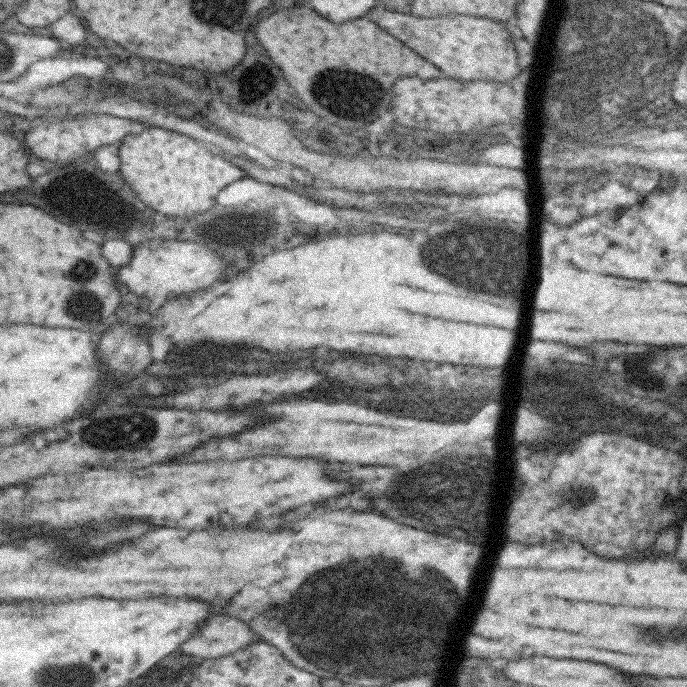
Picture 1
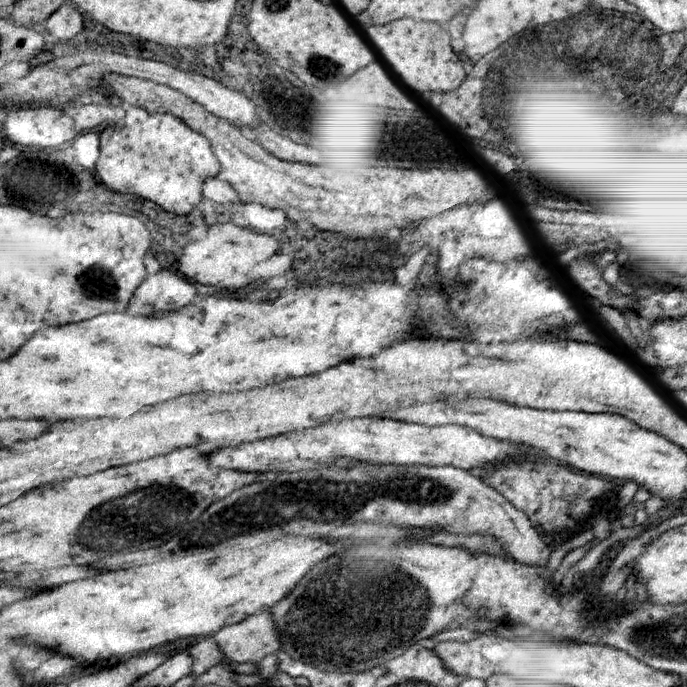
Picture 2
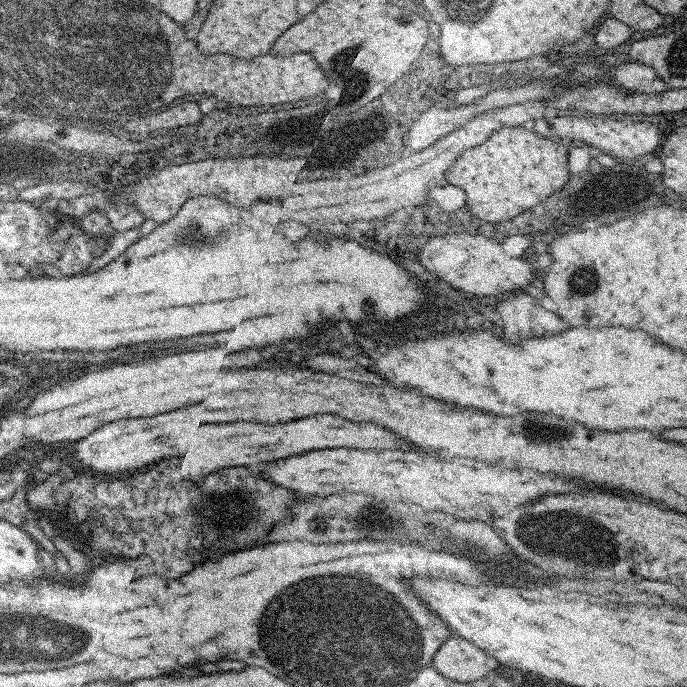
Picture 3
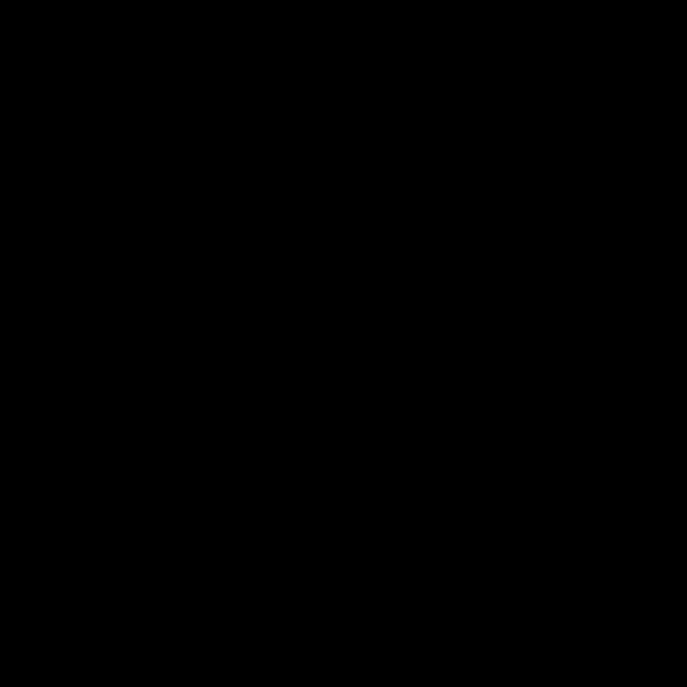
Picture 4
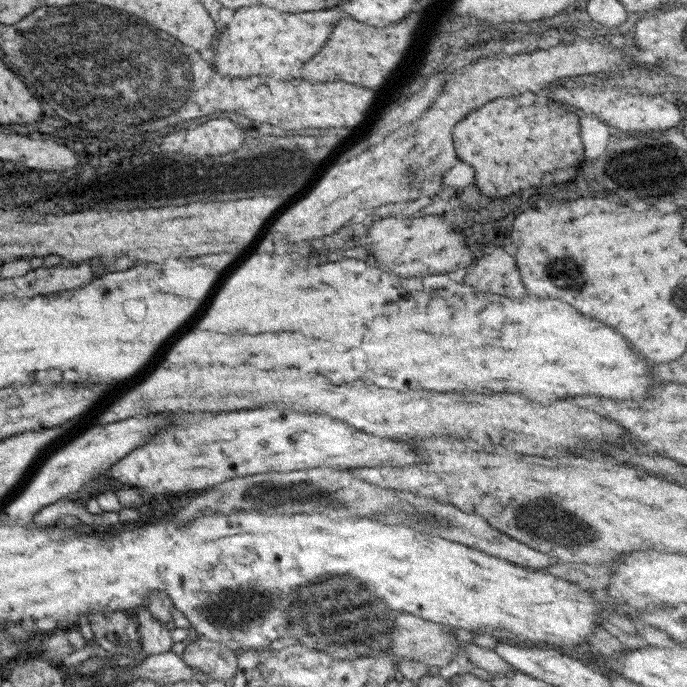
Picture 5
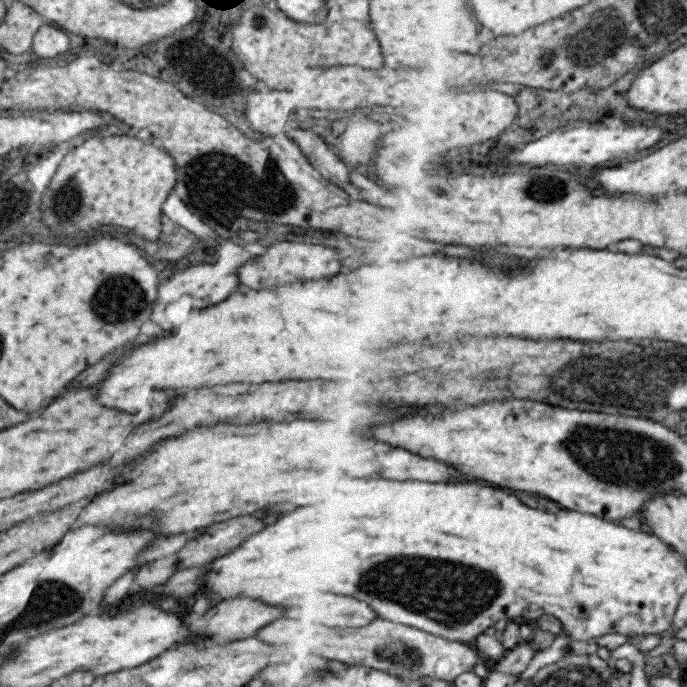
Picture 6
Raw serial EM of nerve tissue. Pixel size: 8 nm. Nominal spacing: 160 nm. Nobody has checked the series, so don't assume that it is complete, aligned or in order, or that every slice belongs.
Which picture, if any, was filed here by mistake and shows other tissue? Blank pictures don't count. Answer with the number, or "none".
none

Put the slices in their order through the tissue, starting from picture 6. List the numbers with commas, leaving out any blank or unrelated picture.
6, 5, 2, 3, 1

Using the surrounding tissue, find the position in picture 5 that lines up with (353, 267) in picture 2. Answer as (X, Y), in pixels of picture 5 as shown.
(342, 274)

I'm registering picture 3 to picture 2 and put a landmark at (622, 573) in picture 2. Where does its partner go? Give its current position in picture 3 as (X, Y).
(89, 576)

